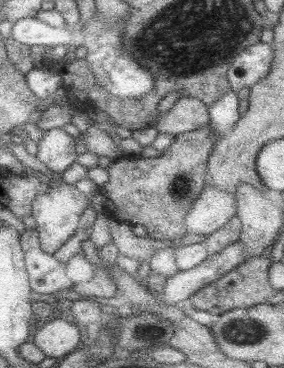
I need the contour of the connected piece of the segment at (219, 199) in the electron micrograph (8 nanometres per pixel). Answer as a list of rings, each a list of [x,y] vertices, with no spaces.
[[[208,181],[204,191],[196,198],[194,205],[186,214],[185,225],[188,233],[207,237],[236,215],[235,195],[214,187],[214,183]]]

